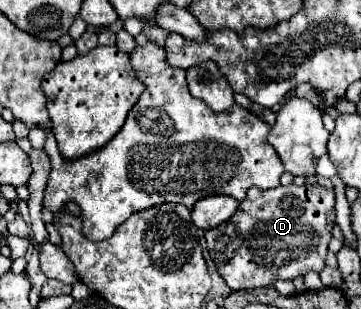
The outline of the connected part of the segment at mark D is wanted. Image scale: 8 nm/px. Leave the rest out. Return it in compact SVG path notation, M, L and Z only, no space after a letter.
M289 184L271 190L251 188L231 220L205 232L209 254L215 260L219 274L223 276L223 280L231 290L263 288L263 286L273 286L275 280L293 280L311 270L321 272L325 266L327 244L335 220L333 206L335 206L333 190L327 190L319 184L303 184L303 186Z

